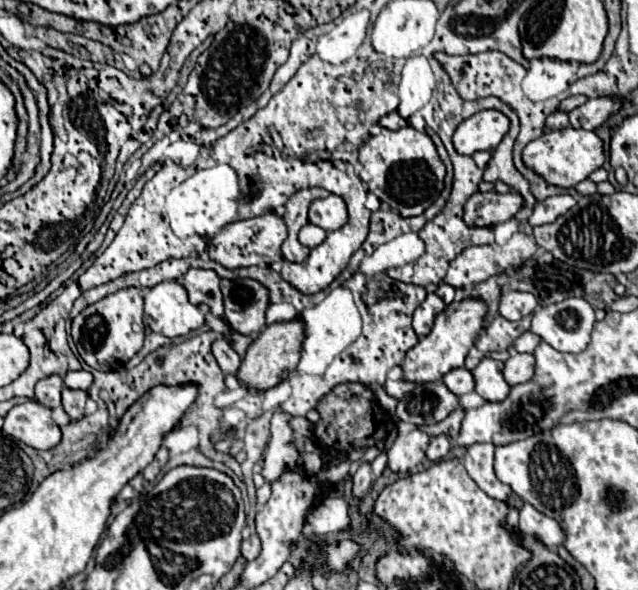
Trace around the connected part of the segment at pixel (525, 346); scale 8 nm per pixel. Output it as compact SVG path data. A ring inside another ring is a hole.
M526 331L524 335L520 335L520 337L514 341L514 347L516 347L518 353L532 353L538 343L540 343L540 337L534 335L532 331Z

